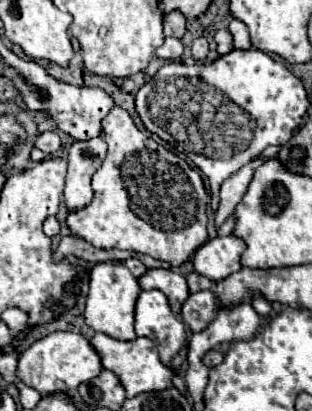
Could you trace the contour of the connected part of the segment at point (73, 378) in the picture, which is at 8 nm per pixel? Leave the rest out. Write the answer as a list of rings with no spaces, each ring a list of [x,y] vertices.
[[[56,331],[56,333],[42,337],[40,341],[32,343],[20,355],[18,367],[16,367],[18,379],[22,383],[26,383],[28,387],[40,391],[42,395],[72,391],[80,383],[94,379],[94,375],[98,375],[98,371],[102,371],[102,361],[98,357],[98,353],[90,347],[90,341],[84,335],[72,333],[72,331],[66,331],[66,333]]]

